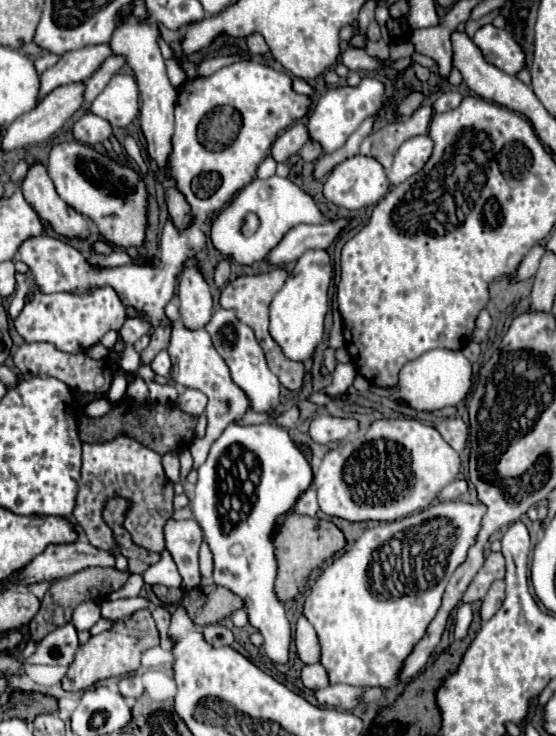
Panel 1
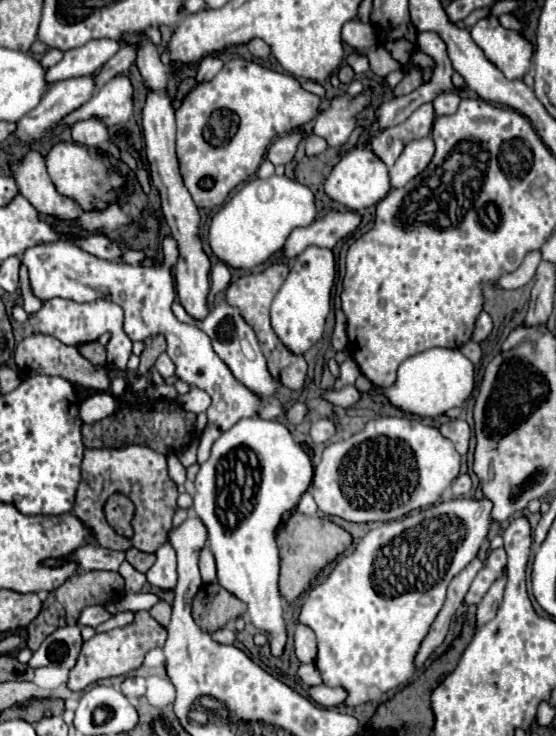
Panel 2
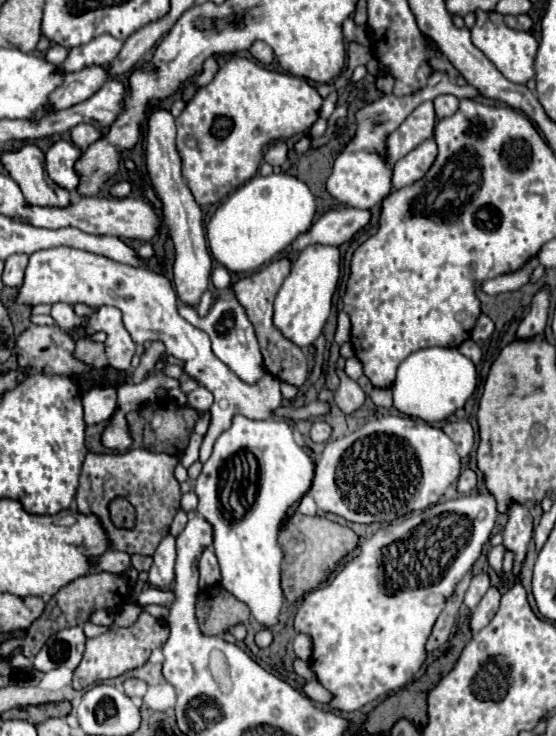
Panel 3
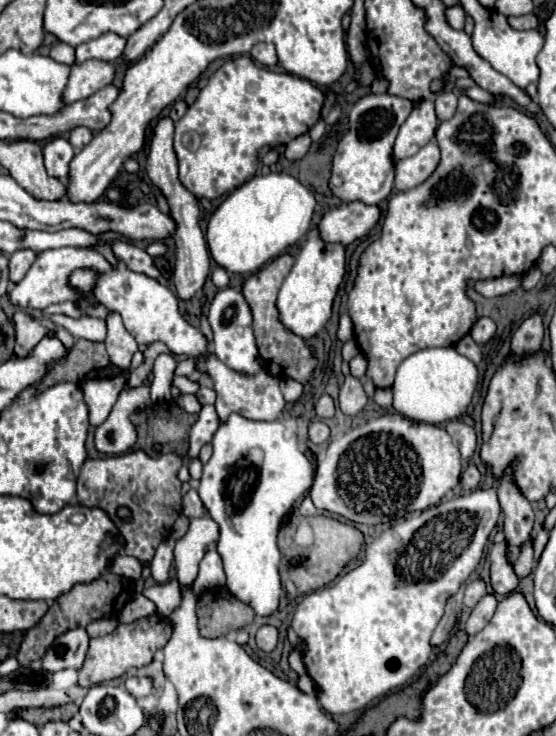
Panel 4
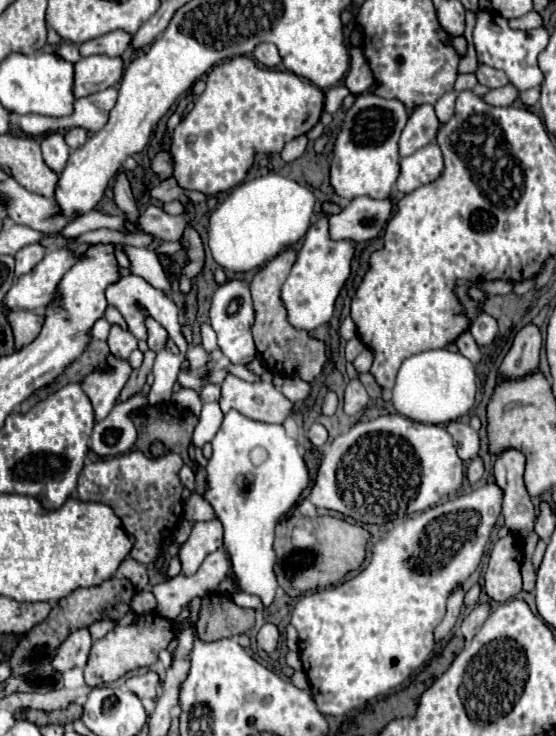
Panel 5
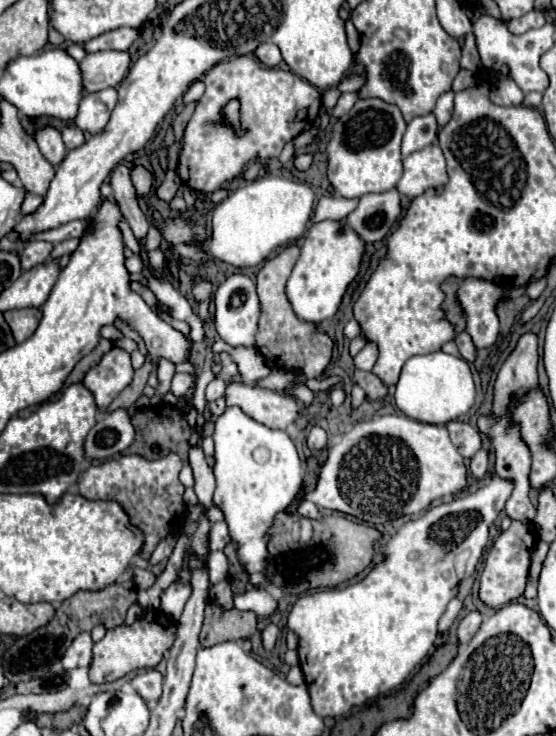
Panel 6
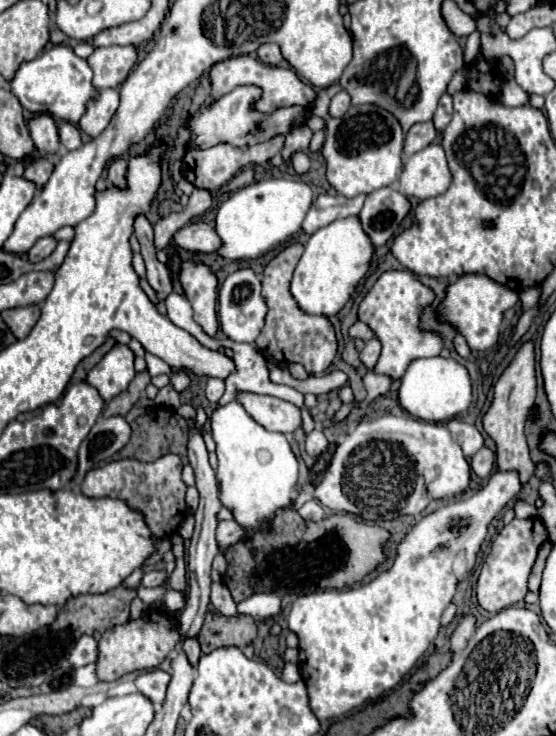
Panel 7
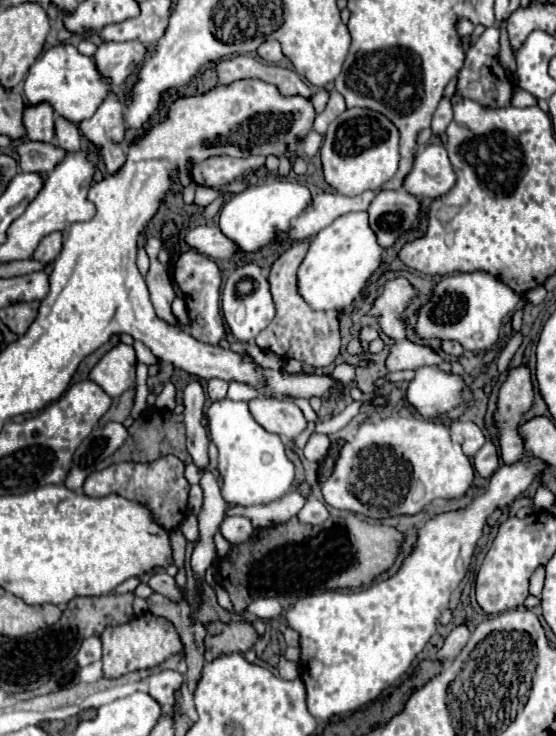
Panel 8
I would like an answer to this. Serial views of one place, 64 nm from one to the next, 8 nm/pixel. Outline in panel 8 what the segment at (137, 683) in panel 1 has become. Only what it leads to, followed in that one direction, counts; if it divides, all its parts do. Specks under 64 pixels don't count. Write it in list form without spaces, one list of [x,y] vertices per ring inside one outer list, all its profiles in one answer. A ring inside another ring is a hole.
[[[162,670],[146,678],[148,682],[148,694],[156,698],[166,712],[172,710],[172,704],[176,704],[176,692],[184,686],[184,676],[176,670]]]

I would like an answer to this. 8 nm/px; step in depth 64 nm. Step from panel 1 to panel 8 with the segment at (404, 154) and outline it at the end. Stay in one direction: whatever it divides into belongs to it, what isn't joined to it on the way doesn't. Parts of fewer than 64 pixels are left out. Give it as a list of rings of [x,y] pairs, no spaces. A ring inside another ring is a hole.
[[[440,142],[418,150],[414,166],[404,180],[404,190],[418,198],[440,198],[456,184],[456,172]]]

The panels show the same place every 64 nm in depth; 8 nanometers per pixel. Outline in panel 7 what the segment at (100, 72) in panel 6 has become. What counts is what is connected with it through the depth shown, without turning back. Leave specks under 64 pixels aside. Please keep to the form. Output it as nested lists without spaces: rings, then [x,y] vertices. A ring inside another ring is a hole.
[[[132,44],[96,48],[88,56],[88,64],[94,72],[92,82],[98,90],[120,88],[120,84],[128,78],[136,62],[138,62],[138,48]]]

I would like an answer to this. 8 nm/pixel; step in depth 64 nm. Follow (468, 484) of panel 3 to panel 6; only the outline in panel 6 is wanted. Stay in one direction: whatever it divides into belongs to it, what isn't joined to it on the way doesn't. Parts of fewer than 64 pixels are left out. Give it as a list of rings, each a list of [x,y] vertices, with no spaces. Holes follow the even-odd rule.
[[[478,450],[478,452],[472,456],[470,472],[472,472],[476,478],[484,478],[484,476],[486,476],[486,472],[488,472],[488,466],[490,466],[488,452],[486,452],[486,450]]]

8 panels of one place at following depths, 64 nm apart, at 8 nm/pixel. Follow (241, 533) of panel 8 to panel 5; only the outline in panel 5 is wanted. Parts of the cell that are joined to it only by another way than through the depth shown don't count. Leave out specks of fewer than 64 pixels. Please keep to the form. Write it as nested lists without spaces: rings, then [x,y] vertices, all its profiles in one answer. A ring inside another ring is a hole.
[[[220,520],[196,522],[188,542],[180,548],[180,554],[178,554],[182,560],[184,574],[196,574],[202,560],[210,552],[222,548],[222,542],[224,542],[224,528]]]

